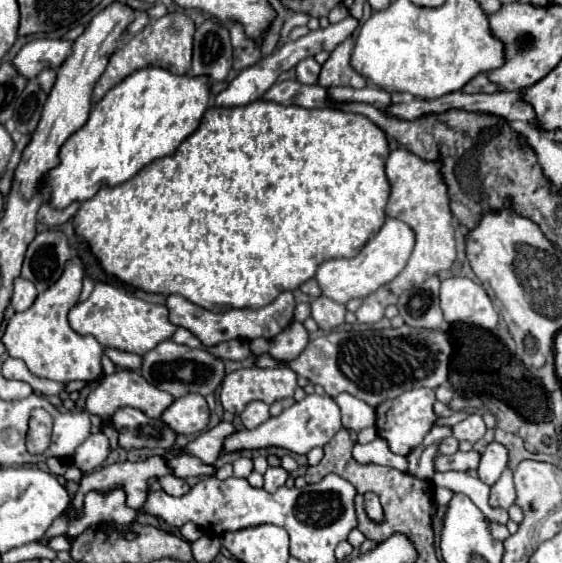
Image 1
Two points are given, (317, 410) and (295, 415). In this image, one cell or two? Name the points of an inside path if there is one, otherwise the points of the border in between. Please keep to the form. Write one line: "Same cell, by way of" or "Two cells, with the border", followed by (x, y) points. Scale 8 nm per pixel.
Same cell, by way of (304, 403)

